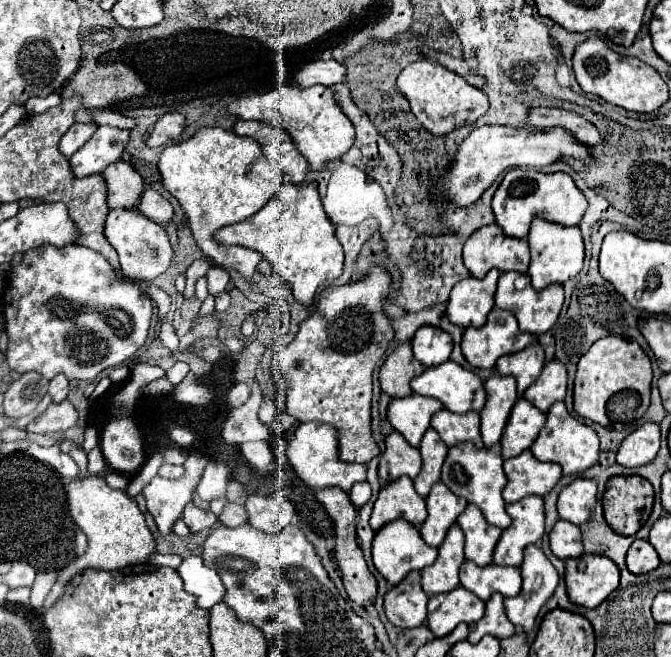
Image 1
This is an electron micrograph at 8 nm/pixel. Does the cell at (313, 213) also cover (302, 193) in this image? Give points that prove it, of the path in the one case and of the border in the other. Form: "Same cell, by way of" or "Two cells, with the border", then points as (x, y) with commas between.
Same cell, by way of (311, 213)

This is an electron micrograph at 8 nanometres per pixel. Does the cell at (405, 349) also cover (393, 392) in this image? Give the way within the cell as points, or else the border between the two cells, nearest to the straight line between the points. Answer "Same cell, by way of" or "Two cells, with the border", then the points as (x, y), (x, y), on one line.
Same cell, by way of (395, 390)

